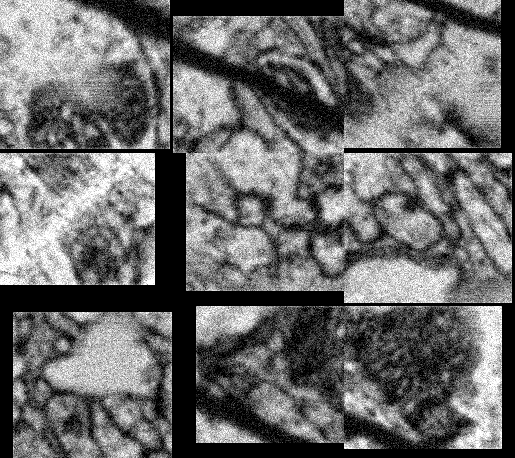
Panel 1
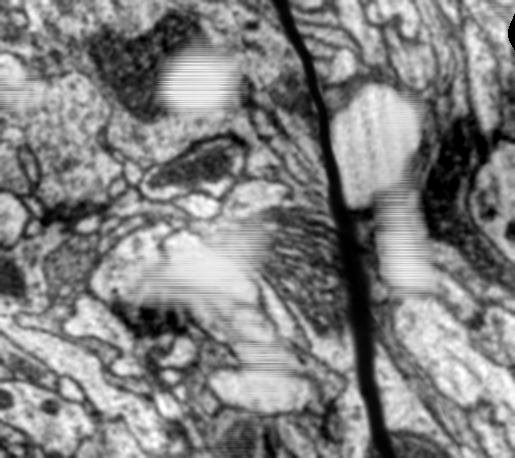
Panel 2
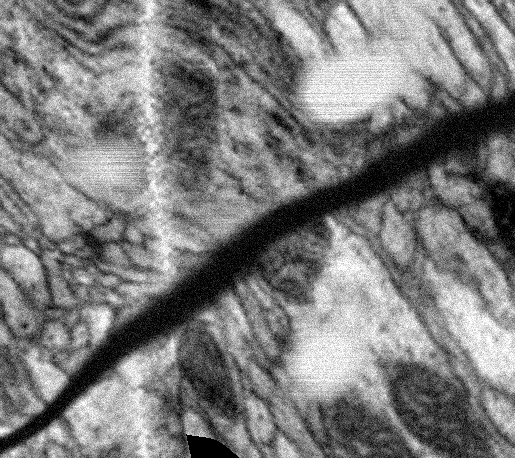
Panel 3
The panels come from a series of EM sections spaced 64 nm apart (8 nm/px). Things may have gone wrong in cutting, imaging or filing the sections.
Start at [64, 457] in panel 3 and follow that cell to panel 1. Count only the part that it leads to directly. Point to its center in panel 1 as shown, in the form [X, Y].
[260, 282]

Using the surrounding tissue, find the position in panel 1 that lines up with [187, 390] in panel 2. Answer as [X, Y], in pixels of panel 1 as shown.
[24, 387]

